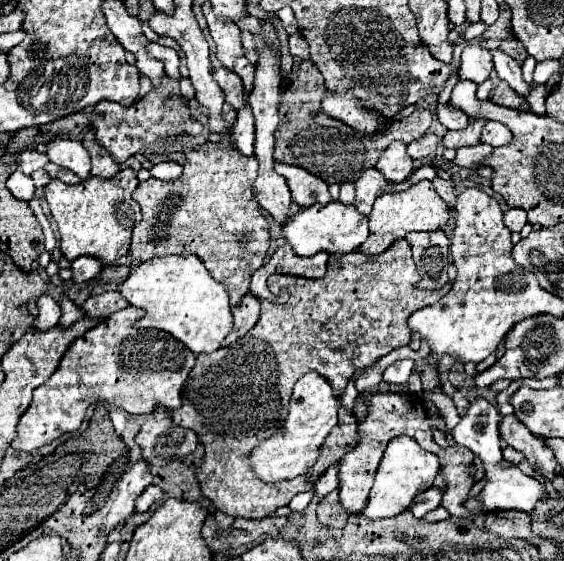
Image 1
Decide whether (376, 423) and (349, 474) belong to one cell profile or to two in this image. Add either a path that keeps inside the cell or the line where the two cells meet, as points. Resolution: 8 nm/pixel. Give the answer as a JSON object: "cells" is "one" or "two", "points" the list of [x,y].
{"cells":"one","points":[[366,450]]}

